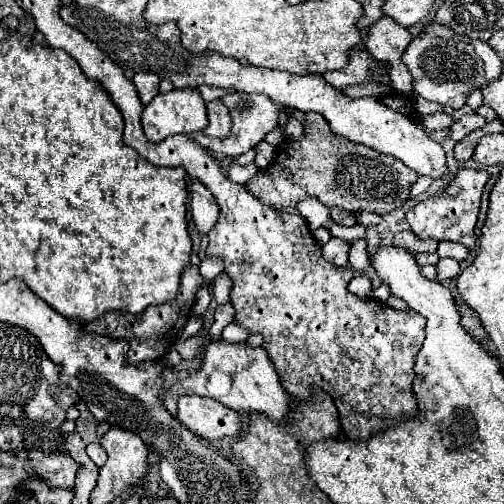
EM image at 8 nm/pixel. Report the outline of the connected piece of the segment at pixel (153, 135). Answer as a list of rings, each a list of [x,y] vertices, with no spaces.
[[[171,90],[167,94],[157,94],[141,114],[143,132],[151,142],[161,142],[173,134],[191,134],[201,132],[207,126],[207,108],[199,90]]]

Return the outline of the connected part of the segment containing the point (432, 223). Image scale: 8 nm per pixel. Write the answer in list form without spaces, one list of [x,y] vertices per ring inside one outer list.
[[[473,168],[459,170],[455,180],[445,190],[431,196],[429,200],[419,202],[417,206],[413,206],[407,212],[407,222],[413,230],[413,234],[421,240],[427,240],[427,238],[433,238],[437,242],[449,240],[449,242],[459,242],[459,244],[467,246],[469,250],[475,248],[477,236],[473,234],[473,228],[475,228],[477,214],[479,214],[481,192],[483,192],[483,186],[487,184],[487,180],[489,180],[487,170],[473,170]]]

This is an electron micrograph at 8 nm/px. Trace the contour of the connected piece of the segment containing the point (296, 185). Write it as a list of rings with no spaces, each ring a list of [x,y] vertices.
[[[307,112],[303,138],[287,140],[275,162],[269,168],[259,170],[245,186],[257,200],[281,212],[297,208],[303,198],[313,196],[327,208],[339,208],[353,214],[361,210],[387,214],[401,208],[417,178],[415,172],[401,166],[401,160],[335,136],[323,116]]]

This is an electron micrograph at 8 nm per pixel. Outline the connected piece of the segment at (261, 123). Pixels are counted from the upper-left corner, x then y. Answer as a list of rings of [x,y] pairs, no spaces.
[[[235,92],[235,94],[229,94],[221,100],[227,104],[227,108],[231,112],[231,120],[233,120],[229,140],[209,140],[209,136],[203,136],[203,134],[191,134],[191,140],[195,140],[197,144],[201,144],[203,148],[207,148],[213,154],[223,154],[229,158],[241,156],[243,152],[255,148],[265,138],[265,134],[271,132],[279,124],[279,112],[285,112],[287,118],[291,116],[291,112],[287,108],[279,108],[279,104],[271,104],[271,100],[267,100],[267,96]]]

